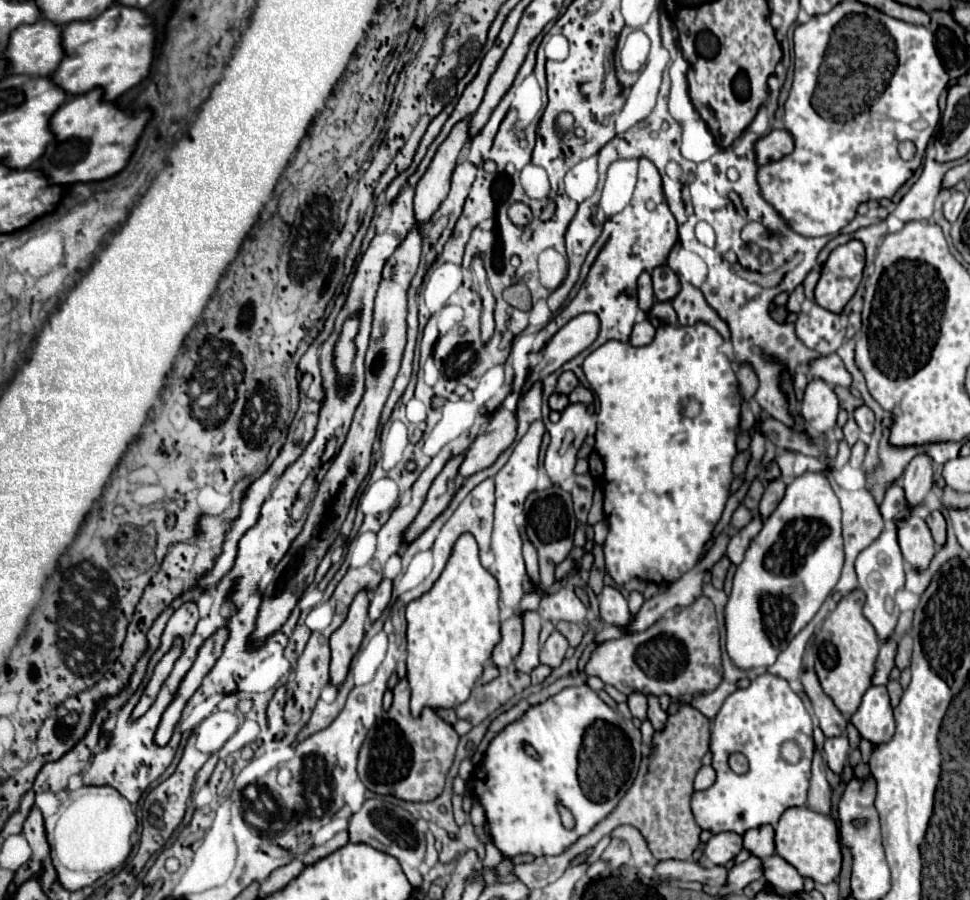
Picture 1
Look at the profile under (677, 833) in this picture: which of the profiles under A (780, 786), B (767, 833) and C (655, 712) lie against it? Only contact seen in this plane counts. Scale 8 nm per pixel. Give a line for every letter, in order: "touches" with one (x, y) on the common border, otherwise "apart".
A: touches (692, 812)
B: apart
C: touches (664, 726)

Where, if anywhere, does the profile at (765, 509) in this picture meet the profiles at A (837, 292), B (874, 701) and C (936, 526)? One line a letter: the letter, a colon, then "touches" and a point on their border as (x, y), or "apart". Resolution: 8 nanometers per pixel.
A: apart
B: apart
C: apart

